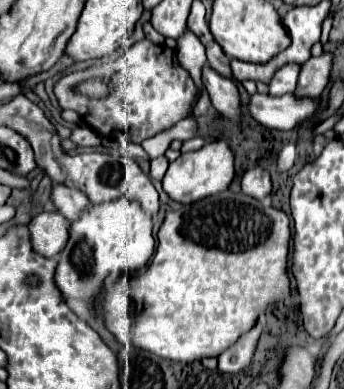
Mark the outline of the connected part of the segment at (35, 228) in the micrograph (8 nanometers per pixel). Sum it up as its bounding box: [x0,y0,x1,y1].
[28,213,68,257]

